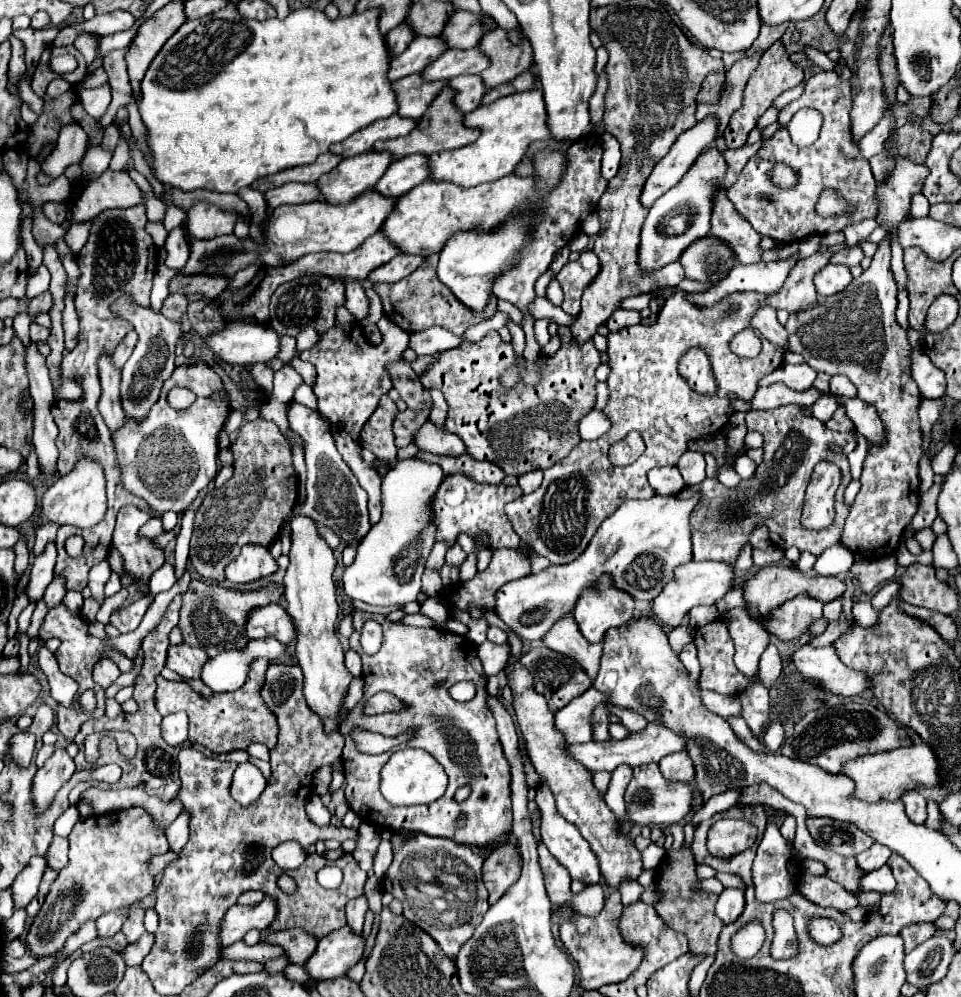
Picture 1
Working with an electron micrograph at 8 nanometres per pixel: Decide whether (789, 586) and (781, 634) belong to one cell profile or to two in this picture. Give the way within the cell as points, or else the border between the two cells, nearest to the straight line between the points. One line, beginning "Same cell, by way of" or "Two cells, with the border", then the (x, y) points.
Two cells, with the border (767, 619), (777, 607), (781, 607), (782, 604), (799, 595), (807, 594), (813, 599), (818, 599), (825, 603)

